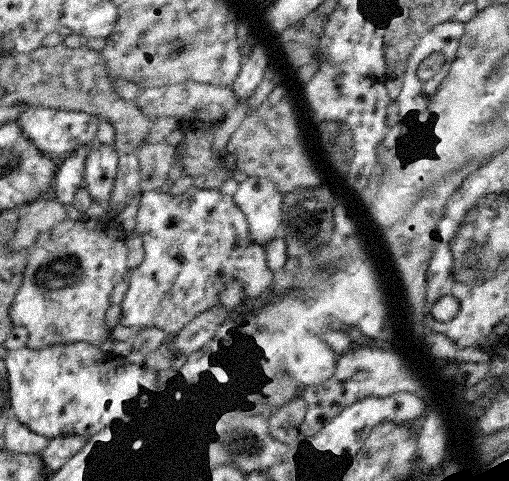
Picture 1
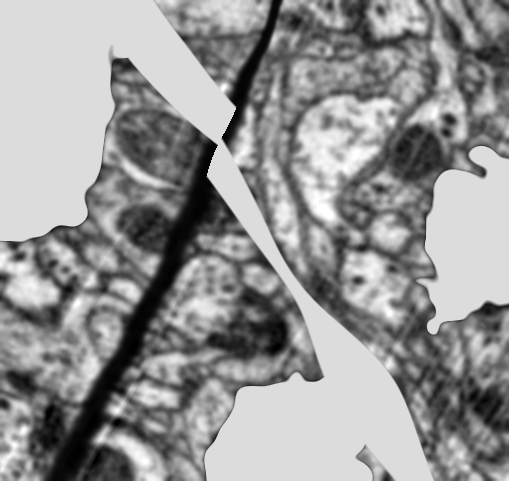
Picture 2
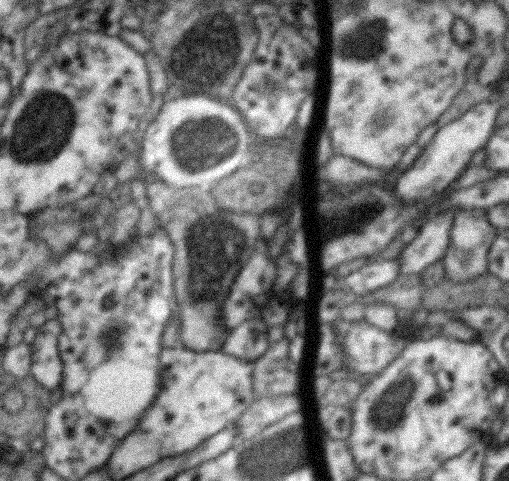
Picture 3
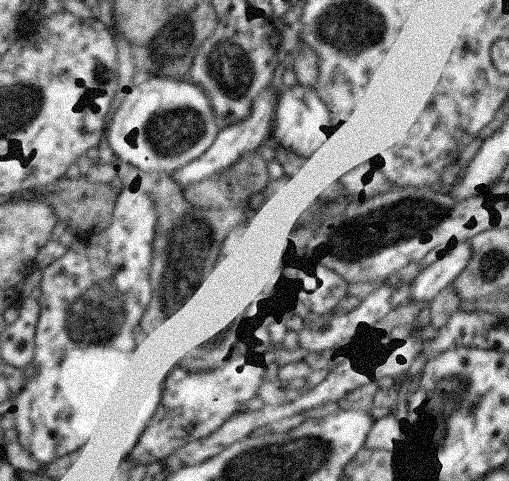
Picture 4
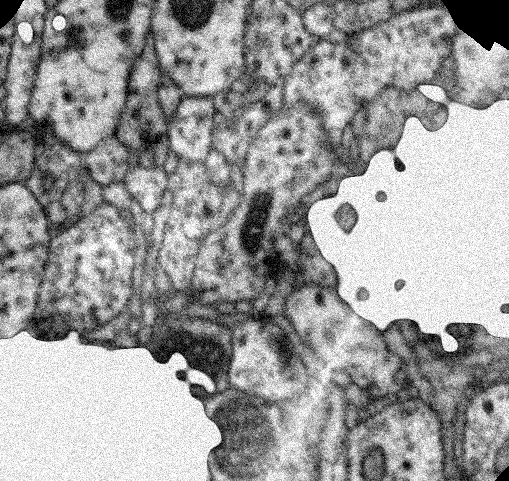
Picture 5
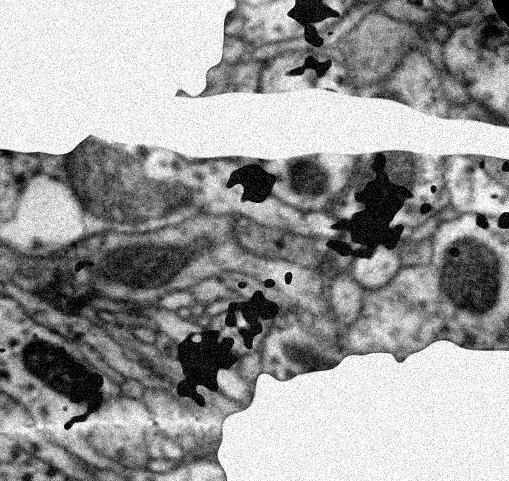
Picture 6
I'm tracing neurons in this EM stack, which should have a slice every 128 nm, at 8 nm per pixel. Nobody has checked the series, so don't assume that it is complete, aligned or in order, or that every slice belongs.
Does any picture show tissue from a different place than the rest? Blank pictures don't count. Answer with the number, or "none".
none

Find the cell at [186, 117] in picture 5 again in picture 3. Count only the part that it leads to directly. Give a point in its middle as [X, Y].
[248, 342]

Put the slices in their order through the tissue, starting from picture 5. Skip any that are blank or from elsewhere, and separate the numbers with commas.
5, 3, 4, 6, 2, 1

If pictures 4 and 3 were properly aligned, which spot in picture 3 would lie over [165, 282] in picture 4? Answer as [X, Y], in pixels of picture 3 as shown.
[192, 294]

